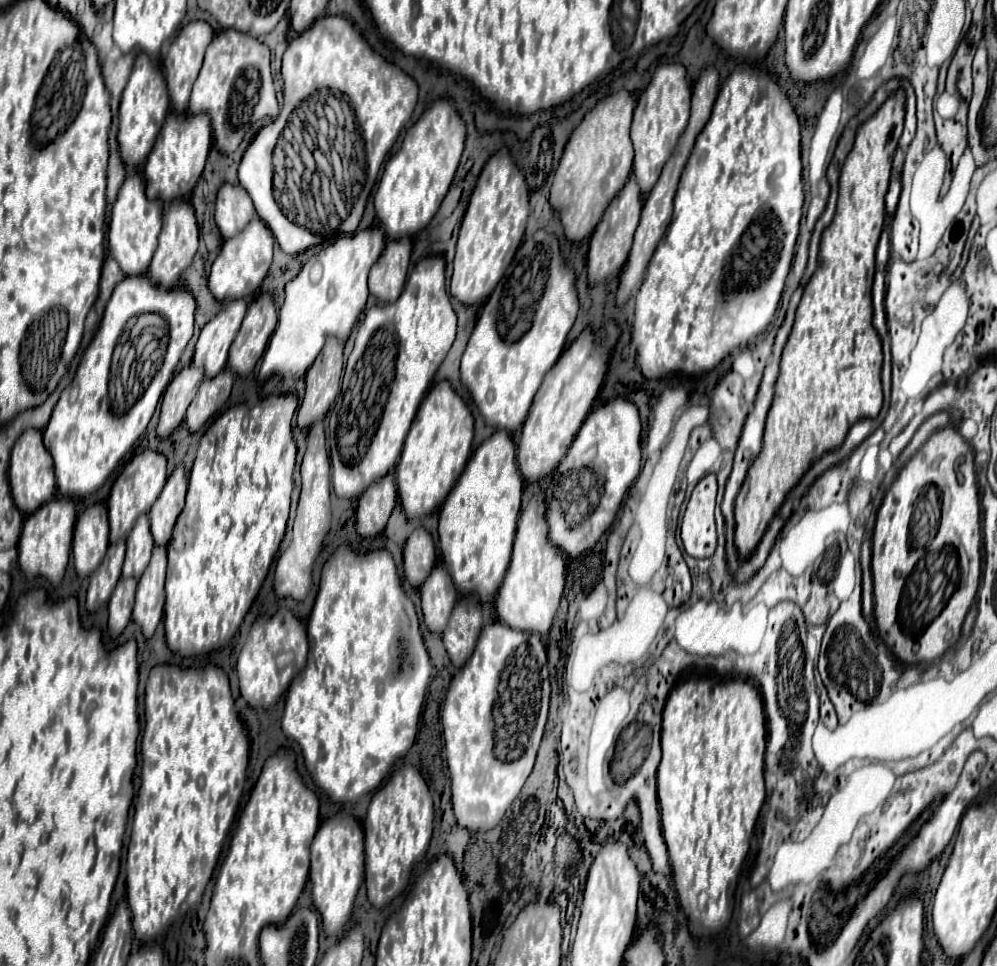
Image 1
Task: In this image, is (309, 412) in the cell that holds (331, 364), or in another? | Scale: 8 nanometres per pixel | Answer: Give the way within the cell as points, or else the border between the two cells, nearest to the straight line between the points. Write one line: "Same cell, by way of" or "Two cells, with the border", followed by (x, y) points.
Same cell, by way of (309, 408)

